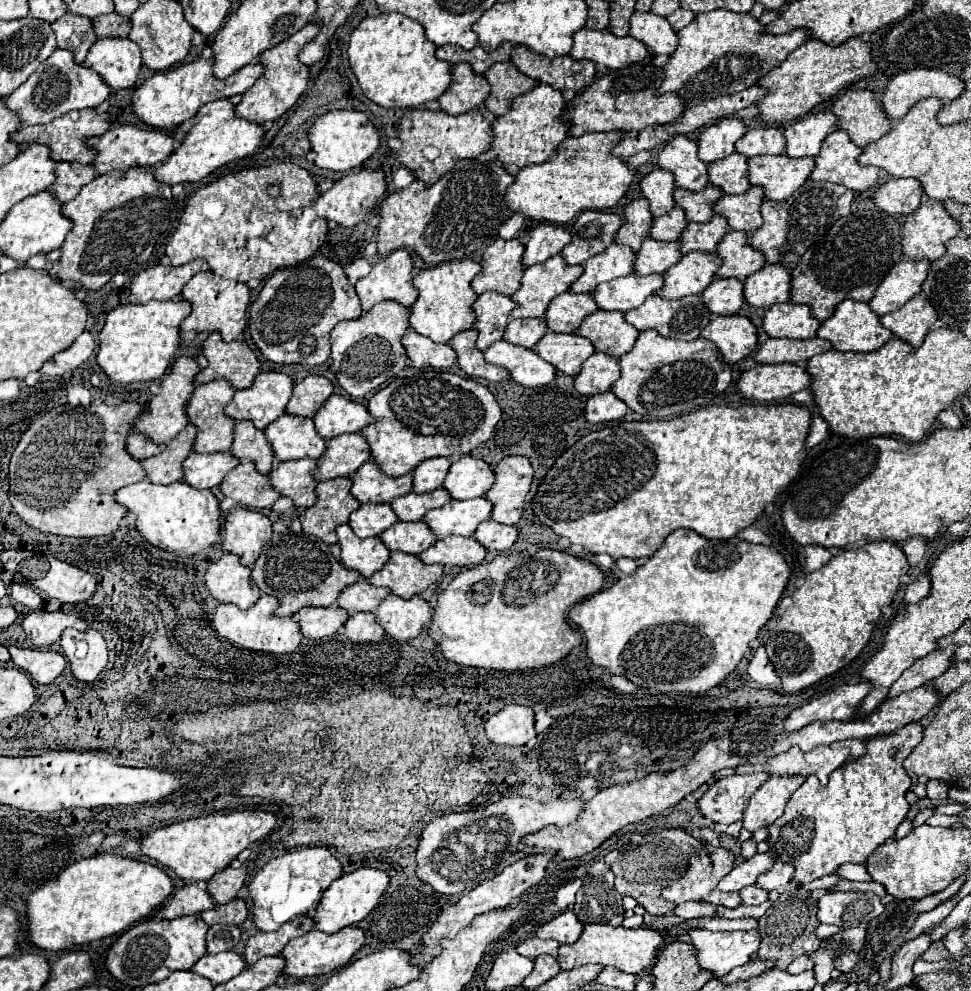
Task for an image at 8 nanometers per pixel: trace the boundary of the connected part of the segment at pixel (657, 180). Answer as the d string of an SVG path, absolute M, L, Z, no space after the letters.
M656 169L652 173L648 173L642 181L640 181L642 193L644 197L650 201L650 211L652 215L660 217L666 215L676 203L674 203L674 177L670 175L670 171L662 171Z

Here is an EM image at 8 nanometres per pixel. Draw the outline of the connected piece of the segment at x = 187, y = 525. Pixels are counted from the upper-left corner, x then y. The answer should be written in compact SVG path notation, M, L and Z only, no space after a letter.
M144 479L140 483L122 487L122 491L116 493L116 501L128 507L128 511L138 517L134 525L144 539L170 553L196 555L220 541L220 501L210 489L194 489L186 481L176 481L172 485L156 485Z

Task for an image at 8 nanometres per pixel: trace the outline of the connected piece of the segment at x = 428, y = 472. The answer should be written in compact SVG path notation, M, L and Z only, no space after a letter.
M434 457L420 463L412 475L414 475L414 491L416 493L430 493L442 487L442 479L446 479L446 471L450 471L452 461L448 457Z

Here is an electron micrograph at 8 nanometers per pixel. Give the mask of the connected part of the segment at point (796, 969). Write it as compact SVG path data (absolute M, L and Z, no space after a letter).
M802 955L802 957L794 959L794 961L786 967L786 971L790 971L790 973L802 973L802 971L808 971L808 969L812 969L812 967L814 967L814 963L808 959L808 955Z

